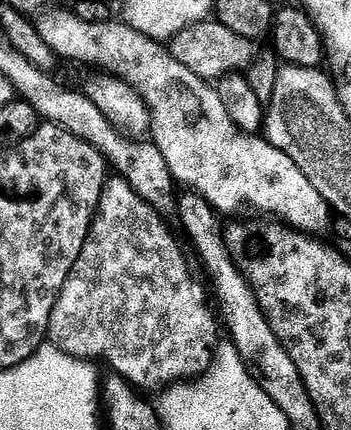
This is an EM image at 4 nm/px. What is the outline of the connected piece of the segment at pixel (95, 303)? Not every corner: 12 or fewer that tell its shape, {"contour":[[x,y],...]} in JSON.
{"contour":[[106,181],[48,341],[138,391],[219,322],[154,203]]}

